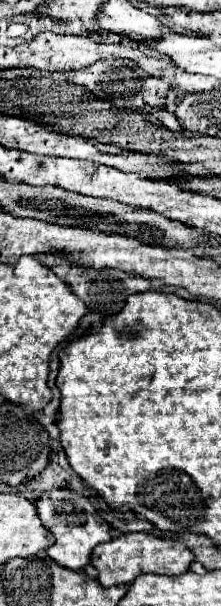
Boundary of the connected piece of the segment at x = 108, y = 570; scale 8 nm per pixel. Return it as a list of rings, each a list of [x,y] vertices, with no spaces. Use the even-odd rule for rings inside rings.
[[[148,533],[120,535],[108,543],[94,547],[92,551],[92,565],[98,569],[98,581],[102,587],[112,587],[120,583],[130,585],[132,581],[136,581],[136,577],[146,575],[146,573],[182,575],[190,569],[192,561],[194,561],[194,555],[186,545],[172,539],[148,535]]]

